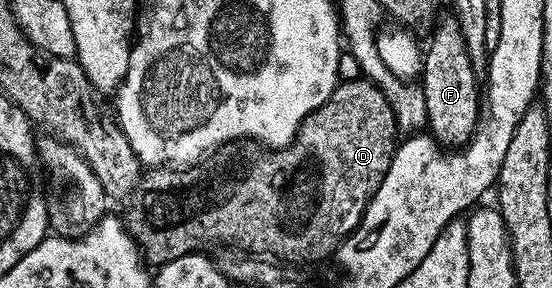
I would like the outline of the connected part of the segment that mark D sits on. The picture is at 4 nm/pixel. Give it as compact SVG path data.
M364 77L340 81L335 87L333 96L321 108L314 110L299 126L295 138L287 146L282 148L264 148L254 141L247 140L242 144L231 144L218 155L216 162L211 162L208 166L204 164L195 164L190 168L151 168L146 171L139 179L139 185L136 186L134 194L130 195L126 203L127 214L125 213L125 225L127 231L131 233L131 239L137 243L140 251L152 267L163 266L169 260L177 260L177 256L194 254L202 251L203 246L210 248L234 248L236 250L245 250L249 254L256 256L270 256L283 264L299 264L295 262L319 262L322 258L327 258L338 251L348 234L355 231L355 226L361 220L365 212L367 203L377 192L385 172L389 172L391 157L395 155L397 145L397 127L395 123L395 114L393 108L381 92L381 88Z

